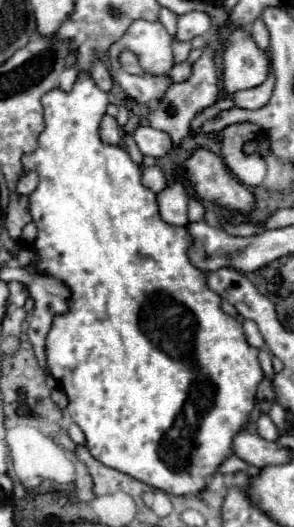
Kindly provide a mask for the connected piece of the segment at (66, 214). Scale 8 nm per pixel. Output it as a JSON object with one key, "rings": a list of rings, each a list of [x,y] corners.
{"rings":[[[88,72],[80,74],[72,92],[62,92],[62,90],[50,90],[48,94],[42,96],[42,106],[44,106],[44,122],[46,128],[38,136],[38,150],[32,154],[26,154],[24,160],[24,170],[36,170],[38,172],[38,186],[30,194],[30,214],[32,220],[38,228],[38,238],[34,242],[34,252],[38,254],[36,268],[42,270],[48,276],[54,276],[62,280],[64,284],[70,286],[72,298],[70,298],[70,310],[66,314],[58,314],[54,320],[52,330],[48,332],[46,340],[46,360],[52,376],[56,382],[66,390],[70,402],[66,406],[66,412],[72,416],[72,420],[82,428],[86,436],[86,446],[90,454],[100,460],[102,464],[120,470],[152,488],[160,488],[166,494],[176,494],[176,496],[196,496],[206,488],[206,478],[210,478],[220,464],[226,460],[226,456],[232,456],[232,434],[248,422],[250,412],[254,410],[256,404],[256,388],[262,380],[262,370],[258,364],[258,348],[252,348],[246,342],[246,336],[242,332],[242,324],[226,316],[220,308],[220,296],[206,288],[206,274],[198,270],[196,266],[190,264],[188,260],[188,246],[190,246],[190,236],[186,228],[176,228],[166,224],[160,214],[158,214],[158,204],[156,204],[156,194],[148,188],[142,186],[140,178],[142,172],[140,168],[130,160],[128,152],[124,152],[120,146],[104,144],[98,136],[98,126],[102,116],[106,114],[108,106],[108,94],[96,88],[94,80],[90,78]]]}

